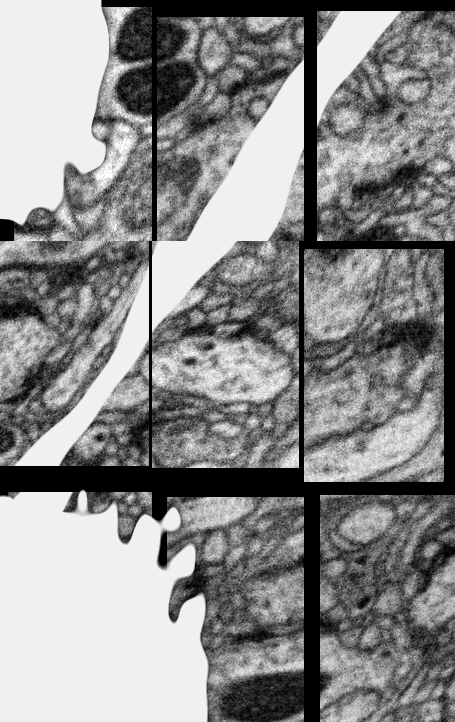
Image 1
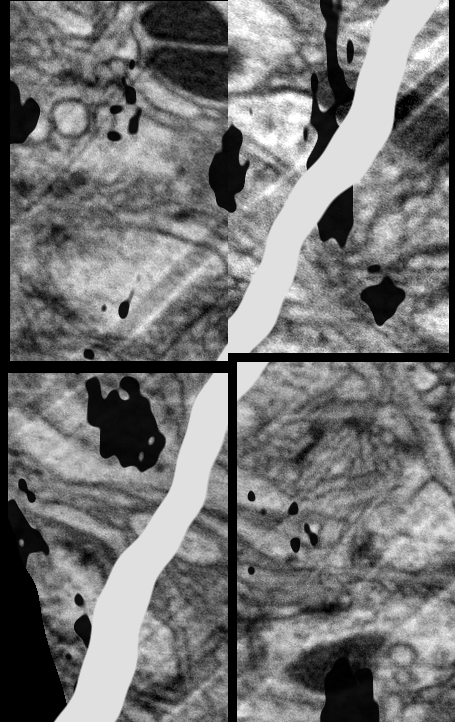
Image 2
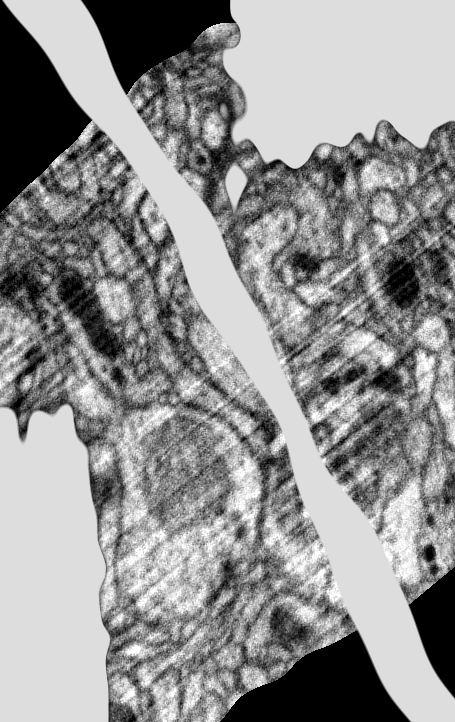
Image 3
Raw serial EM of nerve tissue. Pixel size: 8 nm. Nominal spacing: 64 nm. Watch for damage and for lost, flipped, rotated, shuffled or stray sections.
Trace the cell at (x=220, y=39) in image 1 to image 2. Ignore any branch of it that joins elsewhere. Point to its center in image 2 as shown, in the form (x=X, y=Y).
(x=126, y=45)

